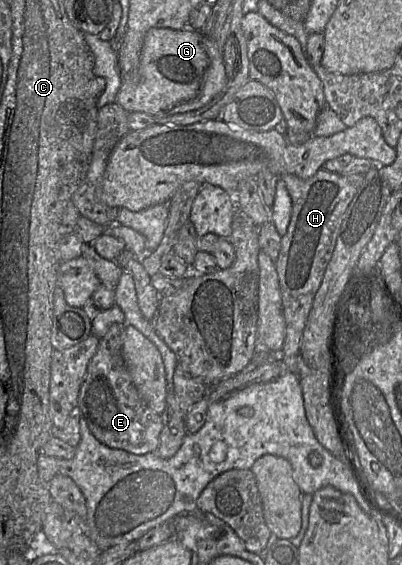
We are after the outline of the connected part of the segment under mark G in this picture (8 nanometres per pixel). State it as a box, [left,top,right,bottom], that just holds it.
[115,28,226,118]

